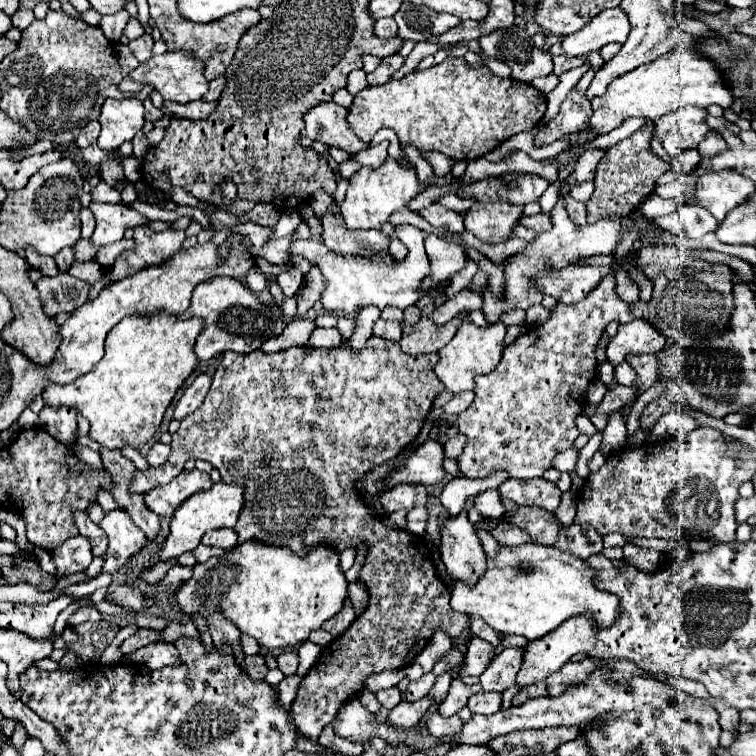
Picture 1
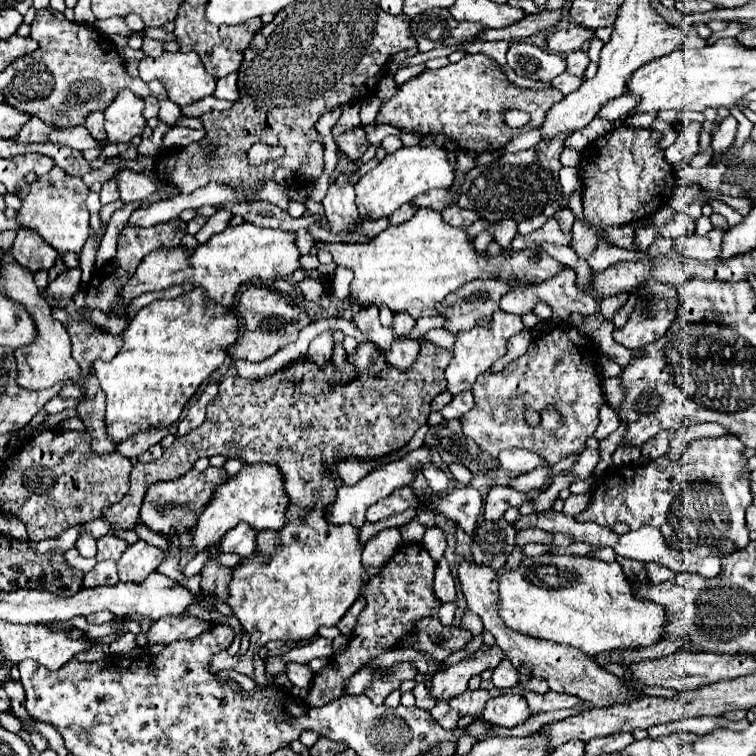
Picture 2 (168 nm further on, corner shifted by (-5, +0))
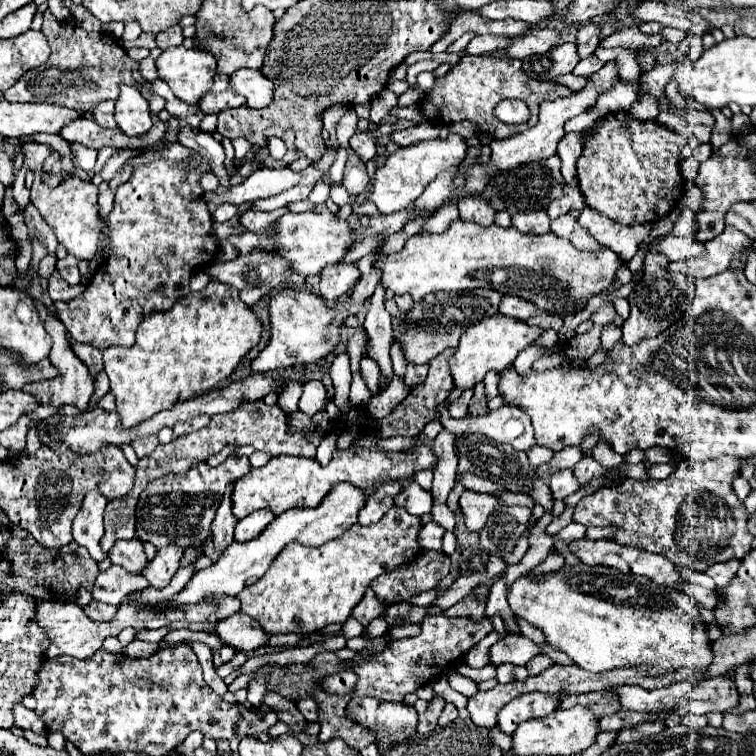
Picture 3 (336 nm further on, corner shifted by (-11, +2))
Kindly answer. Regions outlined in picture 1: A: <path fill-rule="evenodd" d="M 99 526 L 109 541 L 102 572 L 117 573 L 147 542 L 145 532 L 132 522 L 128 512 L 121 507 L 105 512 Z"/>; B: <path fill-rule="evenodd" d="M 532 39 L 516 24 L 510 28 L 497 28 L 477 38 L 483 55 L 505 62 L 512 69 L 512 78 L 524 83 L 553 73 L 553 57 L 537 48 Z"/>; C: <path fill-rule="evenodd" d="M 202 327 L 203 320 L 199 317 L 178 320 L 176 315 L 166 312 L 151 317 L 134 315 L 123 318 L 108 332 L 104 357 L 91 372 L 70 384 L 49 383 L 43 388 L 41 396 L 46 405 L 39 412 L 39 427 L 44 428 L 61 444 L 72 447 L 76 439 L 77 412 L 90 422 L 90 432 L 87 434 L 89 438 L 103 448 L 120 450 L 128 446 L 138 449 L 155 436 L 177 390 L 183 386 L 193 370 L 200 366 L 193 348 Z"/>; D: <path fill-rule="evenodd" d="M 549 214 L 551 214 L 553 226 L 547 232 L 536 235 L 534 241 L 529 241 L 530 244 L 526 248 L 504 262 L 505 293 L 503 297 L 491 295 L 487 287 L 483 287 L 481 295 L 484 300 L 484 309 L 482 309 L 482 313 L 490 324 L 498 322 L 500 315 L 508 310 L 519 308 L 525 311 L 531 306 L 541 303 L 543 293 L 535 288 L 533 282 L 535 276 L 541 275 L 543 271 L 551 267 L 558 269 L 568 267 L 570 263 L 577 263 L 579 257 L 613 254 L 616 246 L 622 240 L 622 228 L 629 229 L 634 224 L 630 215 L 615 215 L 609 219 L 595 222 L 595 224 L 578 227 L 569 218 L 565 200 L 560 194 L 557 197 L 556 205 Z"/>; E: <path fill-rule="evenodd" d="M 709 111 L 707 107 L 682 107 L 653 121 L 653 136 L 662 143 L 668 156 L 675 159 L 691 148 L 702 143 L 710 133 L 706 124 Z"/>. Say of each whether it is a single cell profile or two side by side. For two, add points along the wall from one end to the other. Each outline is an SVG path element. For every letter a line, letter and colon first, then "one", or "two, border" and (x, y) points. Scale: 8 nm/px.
A: one
B: one
C: two, border (45, 407), (58, 409), (68, 406), (76, 411)
D: one
E: one

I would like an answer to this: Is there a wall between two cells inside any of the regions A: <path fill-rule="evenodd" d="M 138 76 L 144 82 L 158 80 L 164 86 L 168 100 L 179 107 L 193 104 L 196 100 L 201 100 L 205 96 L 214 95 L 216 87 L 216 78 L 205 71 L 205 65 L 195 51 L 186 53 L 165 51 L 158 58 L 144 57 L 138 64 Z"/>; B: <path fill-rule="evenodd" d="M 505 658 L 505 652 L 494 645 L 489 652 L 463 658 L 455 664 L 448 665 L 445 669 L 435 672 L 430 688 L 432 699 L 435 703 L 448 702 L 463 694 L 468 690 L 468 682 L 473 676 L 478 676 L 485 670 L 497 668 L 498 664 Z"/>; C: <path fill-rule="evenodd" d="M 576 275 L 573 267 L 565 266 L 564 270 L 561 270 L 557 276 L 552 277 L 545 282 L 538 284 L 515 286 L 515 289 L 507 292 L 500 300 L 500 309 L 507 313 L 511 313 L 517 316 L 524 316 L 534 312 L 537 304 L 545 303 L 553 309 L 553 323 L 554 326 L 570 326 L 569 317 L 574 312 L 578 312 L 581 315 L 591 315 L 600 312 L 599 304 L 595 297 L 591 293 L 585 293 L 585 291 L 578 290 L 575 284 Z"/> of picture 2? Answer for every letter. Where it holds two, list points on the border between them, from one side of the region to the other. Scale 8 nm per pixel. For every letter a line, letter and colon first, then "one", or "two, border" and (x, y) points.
A: one
B: one
C: one

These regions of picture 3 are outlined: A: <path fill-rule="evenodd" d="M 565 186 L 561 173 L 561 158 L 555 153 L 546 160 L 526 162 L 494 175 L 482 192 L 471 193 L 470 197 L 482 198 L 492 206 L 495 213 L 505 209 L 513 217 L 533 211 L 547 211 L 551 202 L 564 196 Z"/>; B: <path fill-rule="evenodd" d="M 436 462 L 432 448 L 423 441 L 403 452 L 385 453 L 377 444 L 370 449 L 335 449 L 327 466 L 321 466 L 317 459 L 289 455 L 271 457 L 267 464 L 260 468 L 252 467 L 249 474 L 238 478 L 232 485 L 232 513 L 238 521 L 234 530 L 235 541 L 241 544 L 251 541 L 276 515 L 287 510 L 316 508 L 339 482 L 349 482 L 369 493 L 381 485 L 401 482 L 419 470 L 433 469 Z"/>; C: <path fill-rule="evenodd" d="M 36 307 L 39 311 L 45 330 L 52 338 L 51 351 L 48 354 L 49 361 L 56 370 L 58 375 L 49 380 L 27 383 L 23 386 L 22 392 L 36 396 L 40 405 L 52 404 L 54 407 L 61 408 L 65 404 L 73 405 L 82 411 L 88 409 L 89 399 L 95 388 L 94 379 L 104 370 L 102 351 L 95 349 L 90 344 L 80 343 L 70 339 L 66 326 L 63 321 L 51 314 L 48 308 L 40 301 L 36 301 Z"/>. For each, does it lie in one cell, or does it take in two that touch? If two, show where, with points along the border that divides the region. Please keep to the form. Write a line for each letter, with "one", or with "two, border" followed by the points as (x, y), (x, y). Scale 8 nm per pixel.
A: one
B: two, border (275, 515), (269, 509), (260, 508), (238, 521)
C: two, border (70, 339), (70, 347), (94, 378)

